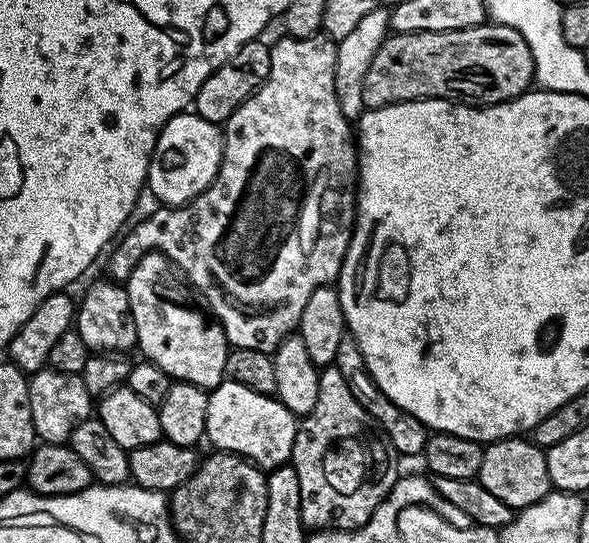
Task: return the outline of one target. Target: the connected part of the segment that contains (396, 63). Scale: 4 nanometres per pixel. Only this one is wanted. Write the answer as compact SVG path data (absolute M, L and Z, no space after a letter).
M488 21L469 29L453 29L452 31L414 31L404 35L391 33L381 45L381 49L377 49L377 57L373 57L373 65L369 65L369 73L365 73L365 108L386 107L388 103L407 103L411 99L449 99L468 105L507 103L528 90L532 86L534 78L535 62L533 61L533 53L529 53L529 45L525 45L525 37L521 37L521 33L517 33L517 29L506 27L494 21Z

